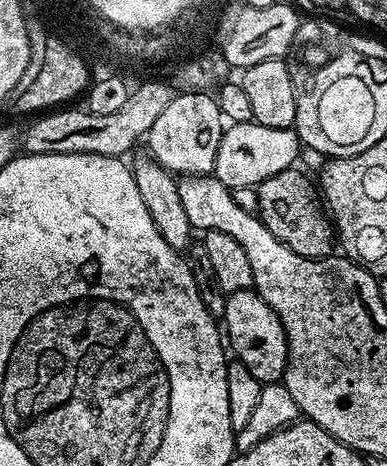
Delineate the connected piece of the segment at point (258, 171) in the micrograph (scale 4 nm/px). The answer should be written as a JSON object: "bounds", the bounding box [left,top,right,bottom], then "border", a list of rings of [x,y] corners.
{"bounds":[214,122,301,188],"border":[[[254,122],[231,124],[224,127],[223,137],[217,146],[214,176],[226,188],[250,188],[259,186],[263,180],[292,167],[300,159],[301,145],[291,128],[261,126]]]}

